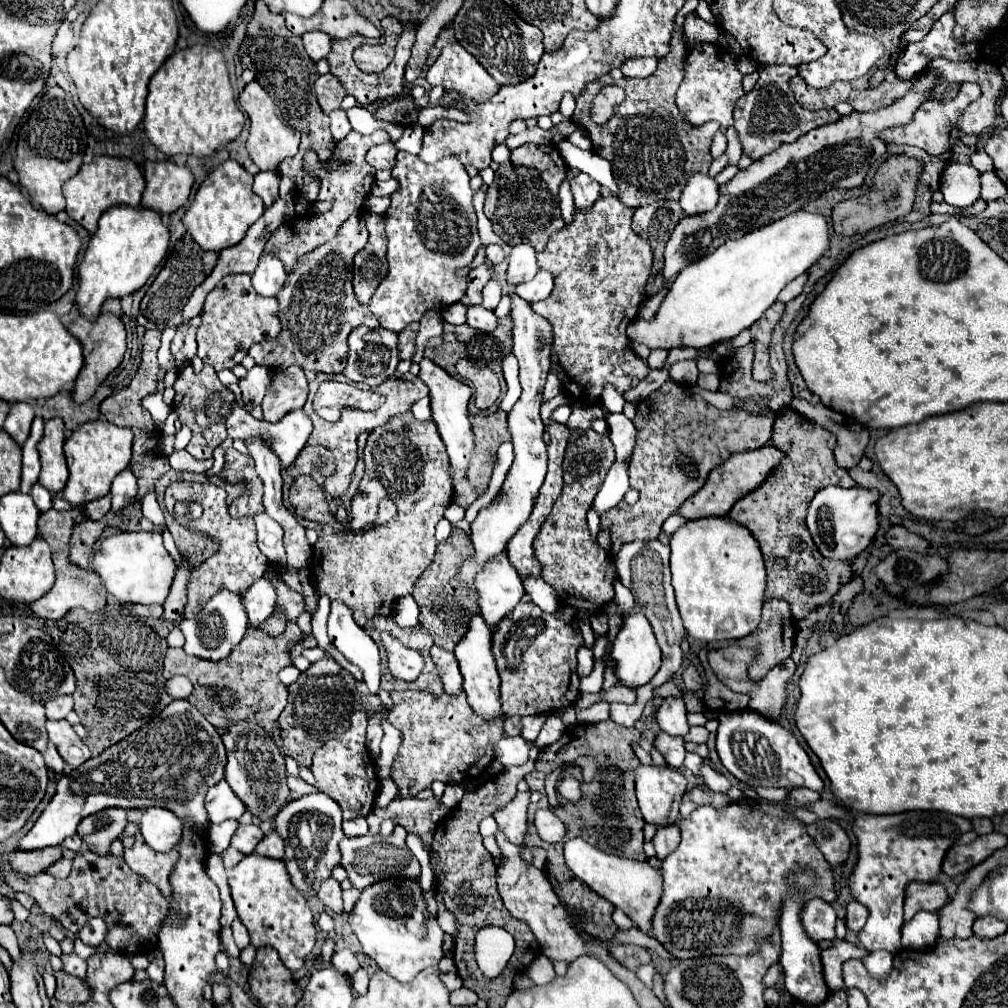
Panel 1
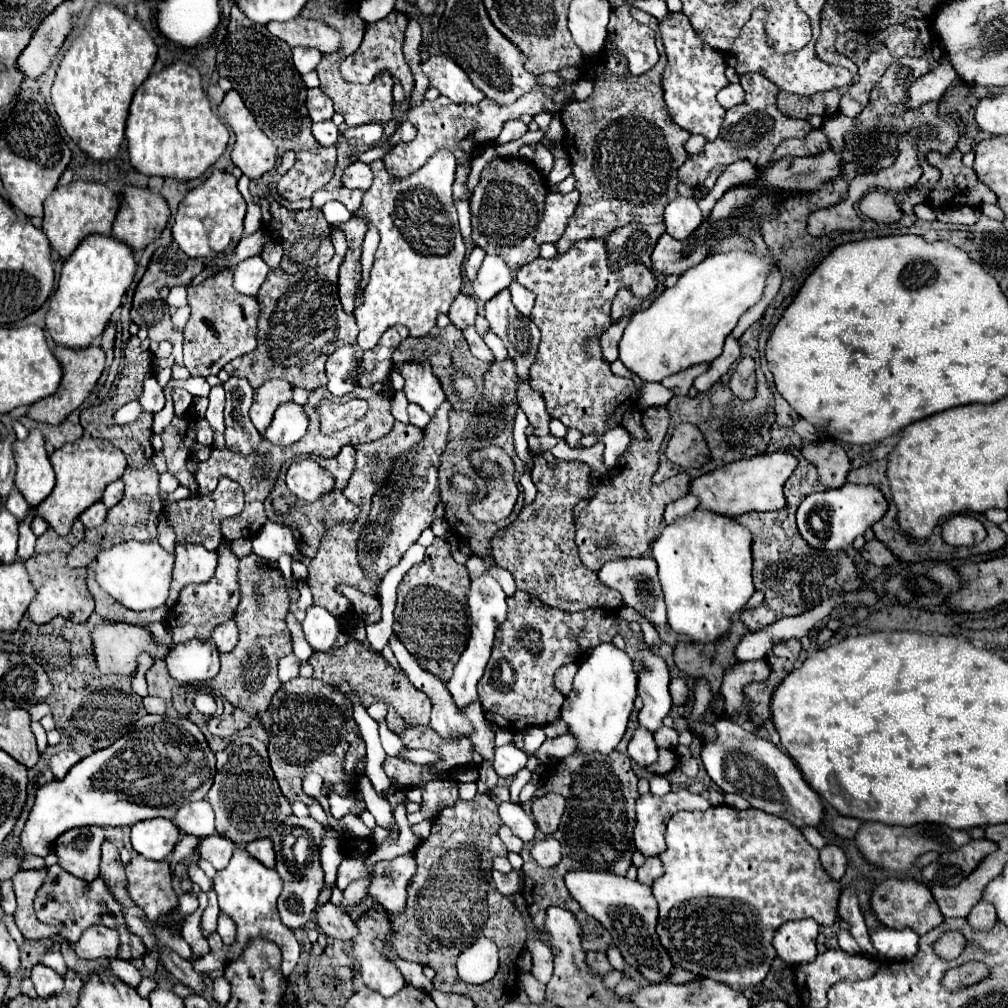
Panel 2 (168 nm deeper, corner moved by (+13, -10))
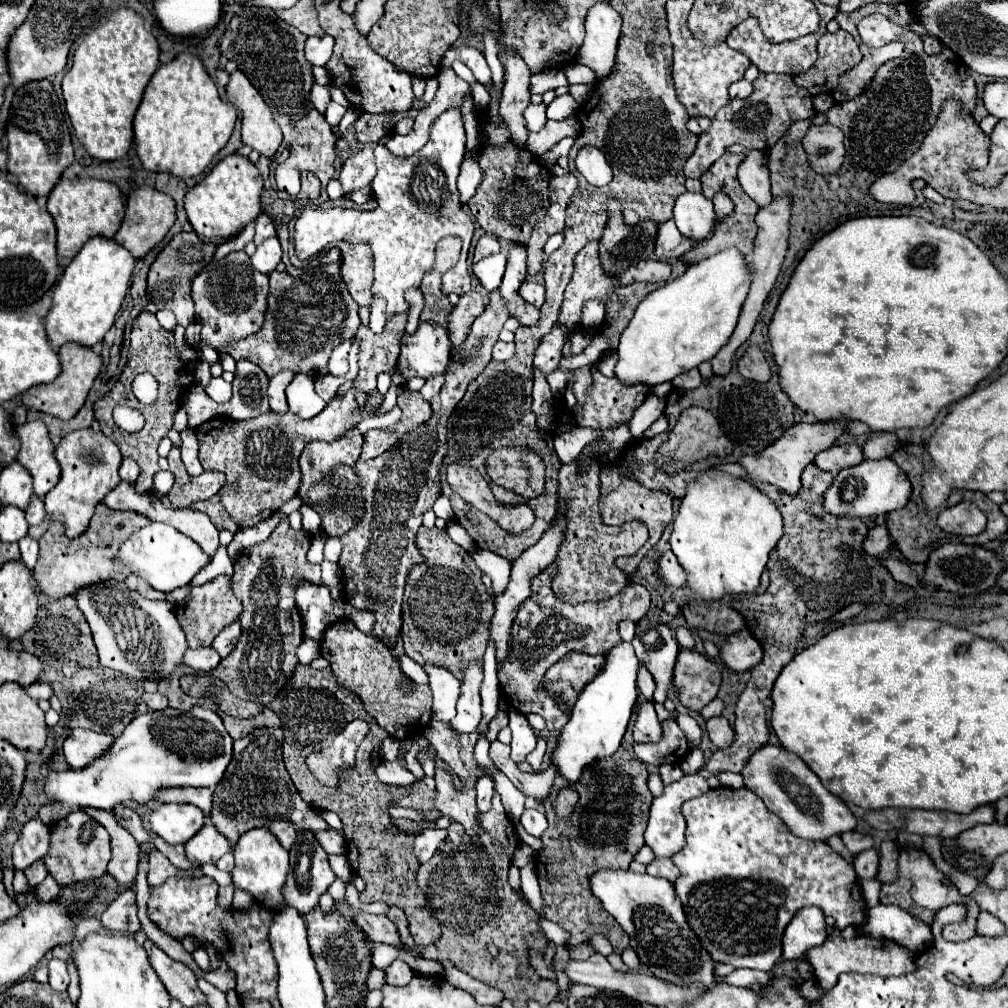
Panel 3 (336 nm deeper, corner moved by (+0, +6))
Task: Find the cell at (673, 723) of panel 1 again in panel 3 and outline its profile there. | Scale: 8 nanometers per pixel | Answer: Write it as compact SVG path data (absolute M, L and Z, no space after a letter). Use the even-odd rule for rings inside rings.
M641 618L637 622L633 648L639 662L655 678L657 688L653 700L663 704L667 700L669 688L673 686L673 668L679 654L679 642L665 624Z

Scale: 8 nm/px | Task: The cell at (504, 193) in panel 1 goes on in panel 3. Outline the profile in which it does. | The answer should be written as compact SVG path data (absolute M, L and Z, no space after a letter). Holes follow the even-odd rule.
M507 142L503 146L487 146L479 158L485 180L477 188L475 196L467 202L471 216L479 222L479 226L495 234L503 240L515 240L527 246L529 236L549 210L549 176L551 172L539 162L537 156L529 154L529 150L515 148L515 144Z

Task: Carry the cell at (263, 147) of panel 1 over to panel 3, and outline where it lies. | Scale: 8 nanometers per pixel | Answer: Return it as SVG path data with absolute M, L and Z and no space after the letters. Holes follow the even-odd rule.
M239 70L231 74L231 82L227 84L227 100L243 114L243 144L251 146L261 156L273 158L281 146L281 128L275 124L269 106L263 102L261 94Z

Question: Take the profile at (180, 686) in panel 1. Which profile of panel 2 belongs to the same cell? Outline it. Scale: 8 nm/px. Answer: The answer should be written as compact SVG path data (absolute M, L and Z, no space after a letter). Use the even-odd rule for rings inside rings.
M146 696L146 698L142 700L142 704L144 704L144 710L146 710L148 714L164 714L164 710L166 710L166 702L164 702L162 698Z

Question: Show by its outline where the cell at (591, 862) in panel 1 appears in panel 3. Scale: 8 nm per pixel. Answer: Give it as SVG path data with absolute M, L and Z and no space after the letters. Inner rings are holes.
M605 868L591 876L591 892L629 934L631 948L639 954L639 960L649 968L653 976L659 976L673 984L703 982L709 986L713 982L715 962L689 930L681 900L677 898L675 888L669 880L637 874L633 870Z

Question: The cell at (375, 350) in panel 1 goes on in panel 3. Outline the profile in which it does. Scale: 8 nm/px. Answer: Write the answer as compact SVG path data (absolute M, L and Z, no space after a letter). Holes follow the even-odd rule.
M345 340L343 344L339 344L335 350L333 350L333 354L331 354L331 358L329 358L329 372L333 374L333 376L345 376L347 374L347 352L349 352L349 346L351 346L351 342L349 340Z

